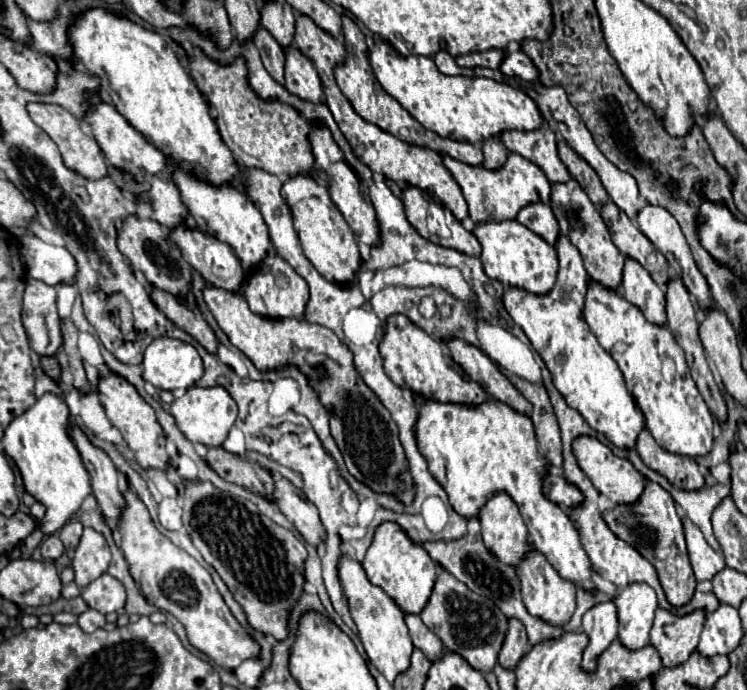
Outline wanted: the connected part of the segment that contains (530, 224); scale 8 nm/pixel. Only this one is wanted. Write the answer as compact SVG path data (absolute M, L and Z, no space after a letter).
M532 203L532 205L524 207L518 213L516 221L526 225L530 231L534 231L538 237L542 237L548 245L556 247L556 241L560 237L558 221L546 203Z

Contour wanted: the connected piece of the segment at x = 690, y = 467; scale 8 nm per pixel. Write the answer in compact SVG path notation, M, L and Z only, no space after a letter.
M644 429L638 437L638 445L636 445L638 455L642 457L642 461L654 469L656 473L660 473L662 477L666 477L674 487L678 489L686 489L686 491L698 491L700 487L704 487L704 477L698 469L698 463L690 457L682 457L682 455L674 455L664 451L654 439L652 435Z

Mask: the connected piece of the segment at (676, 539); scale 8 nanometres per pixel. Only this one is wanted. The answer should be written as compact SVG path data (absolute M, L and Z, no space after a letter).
M648 481L642 497L634 505L616 505L612 511L604 513L608 527L626 543L630 543L642 557L650 559L656 567L660 585L666 593L666 599L674 607L682 607L690 603L696 591L696 577L692 573L692 565L688 559L686 539L684 539L684 525L676 513L676 503L668 491L664 491L658 483Z

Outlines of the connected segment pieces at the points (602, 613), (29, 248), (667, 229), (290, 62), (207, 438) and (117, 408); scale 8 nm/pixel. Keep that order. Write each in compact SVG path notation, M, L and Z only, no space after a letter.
M612 601L592 607L582 619L582 631L588 635L588 645L580 667L588 673L596 669L596 659L610 647L618 635L618 615Z
M32 233L20 237L20 259L26 267L26 275L32 279L44 281L48 285L74 281L74 257L64 247L44 243Z
M646 205L646 207L638 213L636 221L638 221L640 231L642 231L642 233L654 243L654 247L668 259L670 267L674 269L674 275L680 275L680 281L684 283L684 287L688 289L688 293L696 299L698 309L700 309L700 311L708 311L708 307L714 307L714 301L712 301L712 295L710 295L710 287L708 287L704 275L698 271L696 263L694 263L692 253L690 253L690 247L688 247L688 243L686 243L682 231L680 231L680 225L676 223L676 219L674 219L664 207Z
M288 47L284 49L286 53L286 83L284 87L310 103L324 103L324 91L322 91L322 81L308 57L304 57L298 49Z
M190 387L180 399L170 405L170 415L176 419L176 425L184 433L184 437L192 443L202 443L206 447L220 447L224 443L228 431L236 421L236 413L238 409L234 399L222 387Z
M110 373L108 377L100 379L98 385L98 397L100 403L104 405L106 417L110 419L110 423L122 433L124 441L128 443L128 447L134 451L136 461L140 463L140 467L146 469L158 469L158 471L166 471L170 467L170 455L166 451L166 435L156 419L154 409L138 395L138 391L120 375Z

